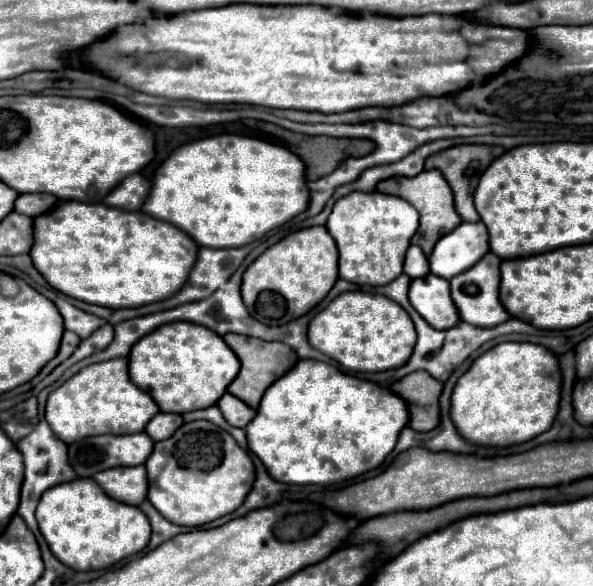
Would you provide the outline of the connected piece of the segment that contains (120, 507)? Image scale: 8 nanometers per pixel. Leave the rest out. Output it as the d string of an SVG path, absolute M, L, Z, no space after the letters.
M75 478L43 492L37 522L51 552L75 570L103 570L141 552L151 536L147 516L131 504L117 502L91 478Z

